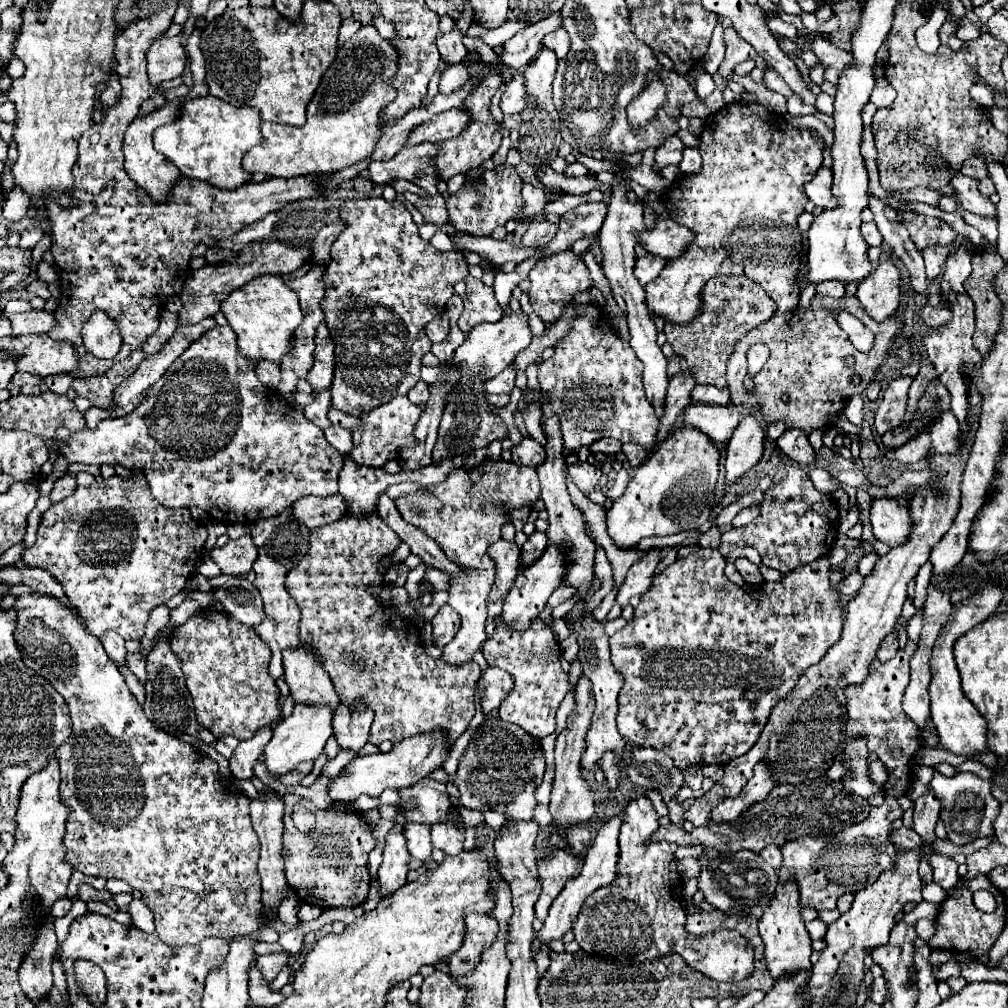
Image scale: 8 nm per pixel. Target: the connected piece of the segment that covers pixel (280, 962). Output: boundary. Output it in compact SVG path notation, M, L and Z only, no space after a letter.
M278 954L262 956L262 974L264 974L264 978L268 982L272 982L286 962L288 962L288 956L278 956Z

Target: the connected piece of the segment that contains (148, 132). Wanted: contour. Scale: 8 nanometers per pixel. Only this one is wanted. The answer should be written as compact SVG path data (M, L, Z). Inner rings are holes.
M186 96L186 98L180 98L180 100L174 100L174 102L170 102L170 104L164 104L160 110L154 110L152 114L138 116L138 118L128 126L126 136L124 136L124 156L126 156L124 168L126 168L128 176L130 176L140 188L144 188L146 194L148 194L154 202L158 202L158 204L164 202L164 200L168 200L168 196L170 196L172 188L176 186L176 182L182 180L184 176L182 176L182 172L180 172L176 166L172 166L172 162L170 162L166 156L162 156L162 154L158 154L158 152L154 150L154 146L152 146L152 132L154 132L158 126L168 124L168 122L172 122L172 120L176 118L182 100L188 100L188 96Z

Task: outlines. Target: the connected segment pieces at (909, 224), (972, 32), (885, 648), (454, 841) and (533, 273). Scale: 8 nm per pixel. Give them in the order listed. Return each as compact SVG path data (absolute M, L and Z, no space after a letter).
M900 212L900 220L904 220L904 226L918 250L928 246L946 246L956 238L954 228L938 218L926 218L916 212Z
M962 18L962 26L956 30L956 36L964 42L975 40L980 35L980 28L976 28L968 18Z
M886 636L880 650L876 652L876 660L882 660L882 662L888 662L890 658L894 658L898 652L898 640L896 636Z
M450 810L448 820L444 824L432 824L432 844L434 848L440 848L444 854L458 854L466 840L466 830L458 826L460 812Z
M558 252L550 258L544 258L544 260L538 260L536 266L530 270L528 274L532 286L530 286L530 302L532 302L532 308L534 312L544 320L544 324L552 324L556 320L556 316L560 316L562 308L566 302L574 302L572 296L576 292L584 292L592 286L592 278L590 278L590 272L586 268L586 264L582 262L580 256L572 254L572 252Z

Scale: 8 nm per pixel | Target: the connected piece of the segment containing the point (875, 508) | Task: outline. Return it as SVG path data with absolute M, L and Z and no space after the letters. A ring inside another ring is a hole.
M876 498L870 508L870 522L874 538L888 546L900 546L912 532L912 514L898 498Z

